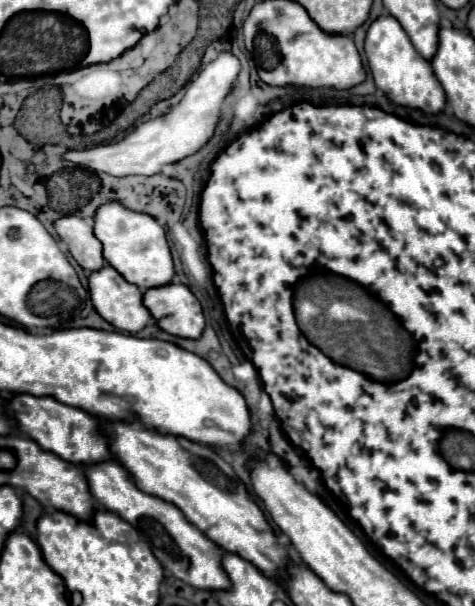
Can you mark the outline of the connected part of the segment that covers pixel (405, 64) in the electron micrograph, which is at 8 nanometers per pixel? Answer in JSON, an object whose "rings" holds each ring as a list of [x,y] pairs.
{"rings":[[[379,16],[369,26],[365,36],[365,56],[375,86],[381,88],[391,102],[419,108],[427,114],[439,114],[443,110],[445,92],[441,92],[441,84],[437,84],[437,78],[433,76],[433,68],[429,68],[429,62],[413,48],[409,36],[393,16]]]}

